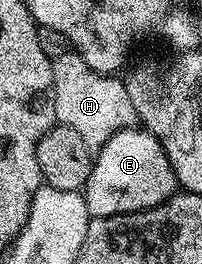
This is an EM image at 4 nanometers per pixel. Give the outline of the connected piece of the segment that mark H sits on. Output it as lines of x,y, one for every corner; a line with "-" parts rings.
69,51
70,53
62,53
57,58
53,58
50,70
52,71
52,108
55,118
61,124
72,127
72,131
80,134
80,139
84,139
84,143
91,151
97,151
102,148
104,143
108,143
108,139
113,133
119,133
121,129
129,129
139,124
138,112
132,107
132,99
128,99
128,91
125,84
117,76
98,73
92,67
88,67
88,63
77,51

